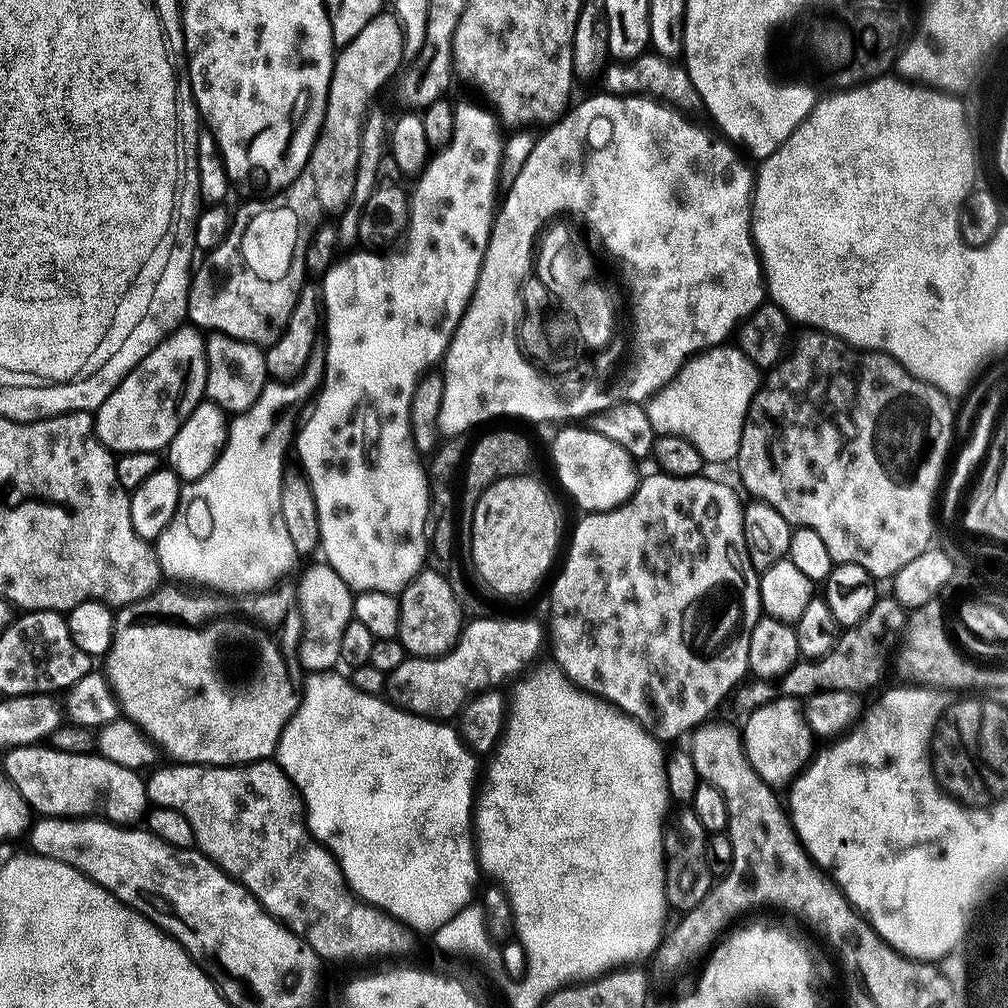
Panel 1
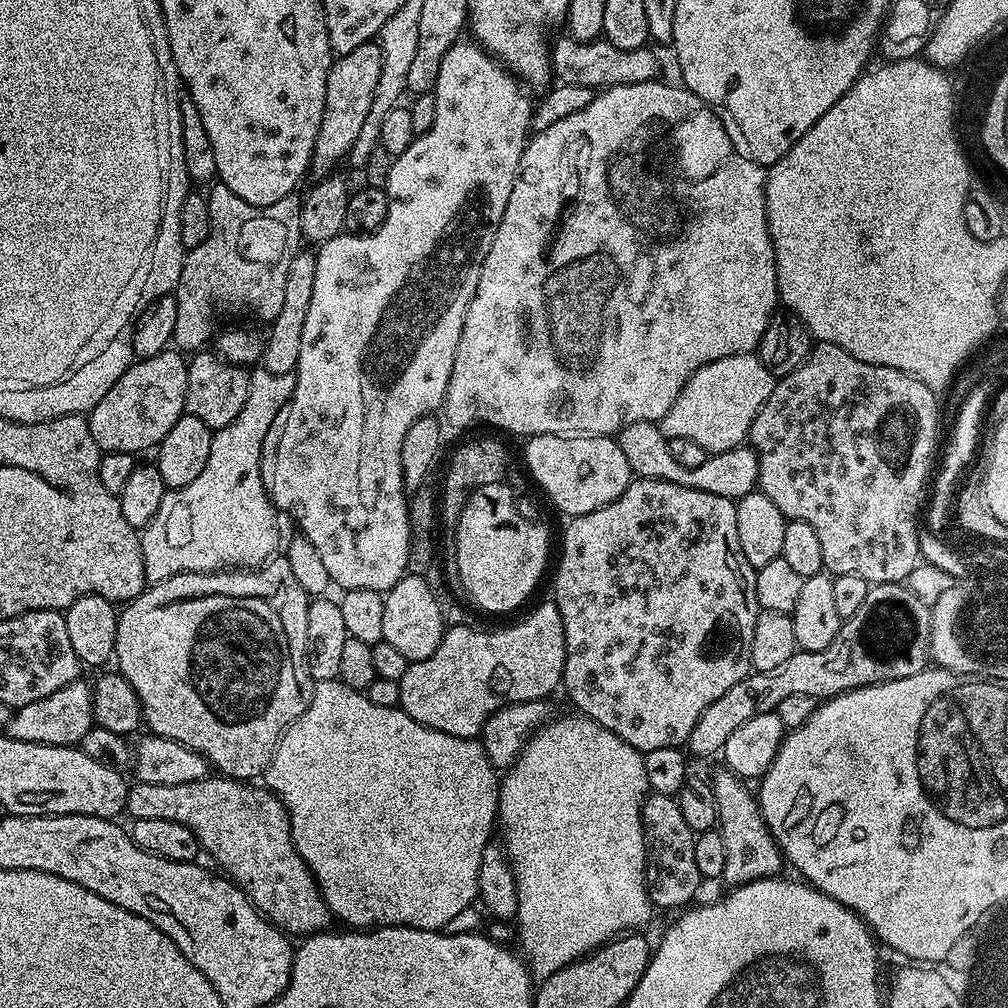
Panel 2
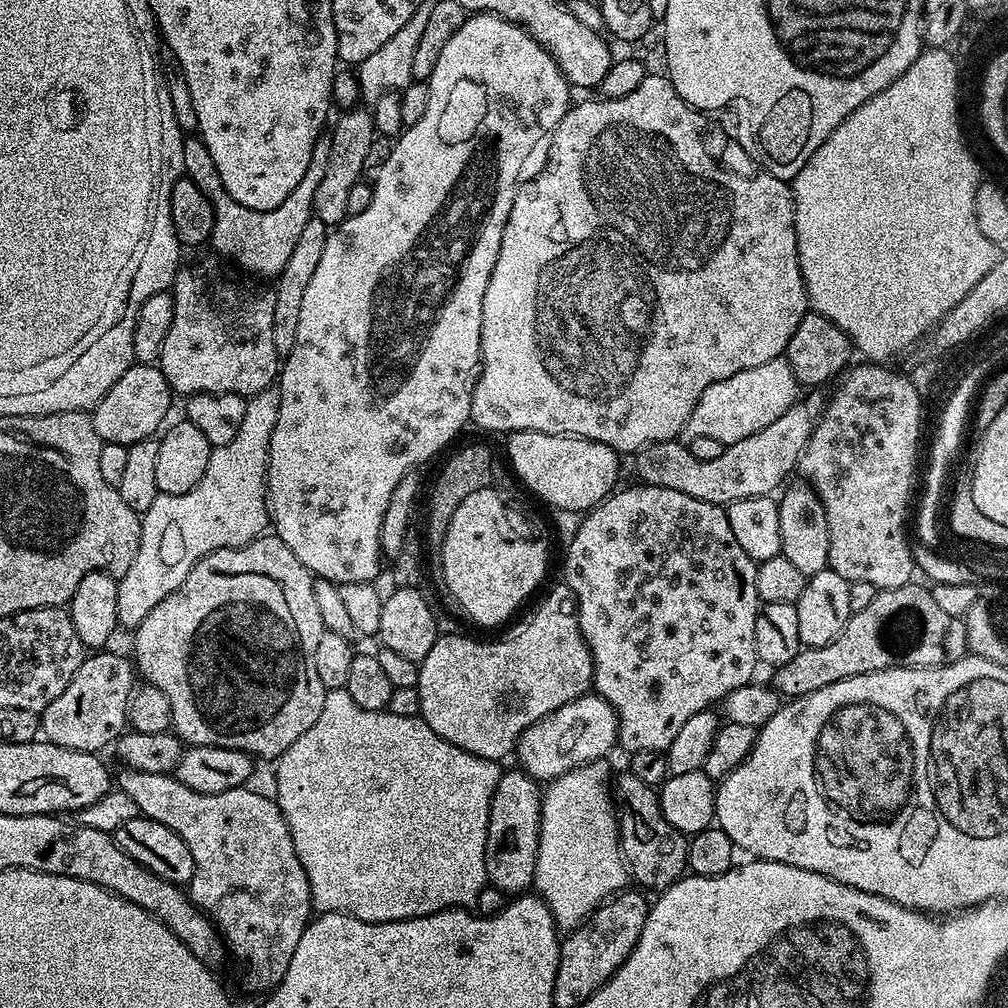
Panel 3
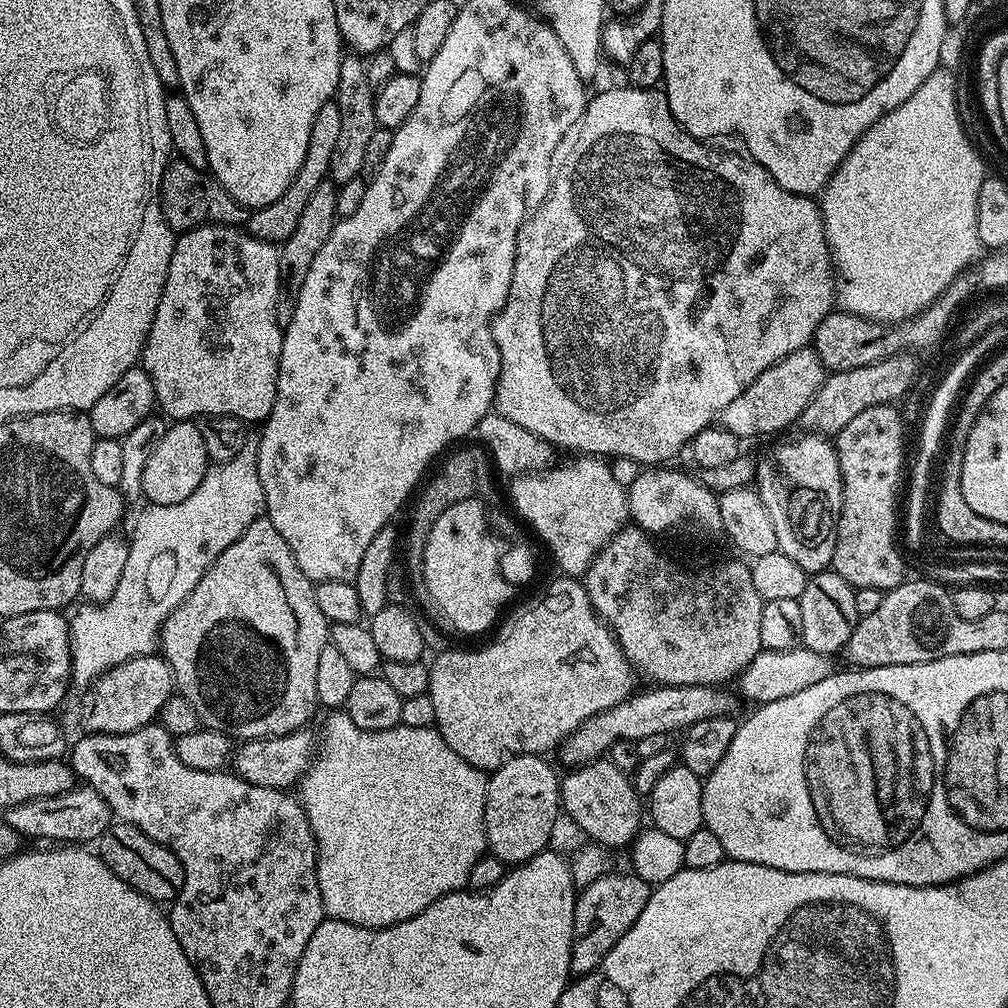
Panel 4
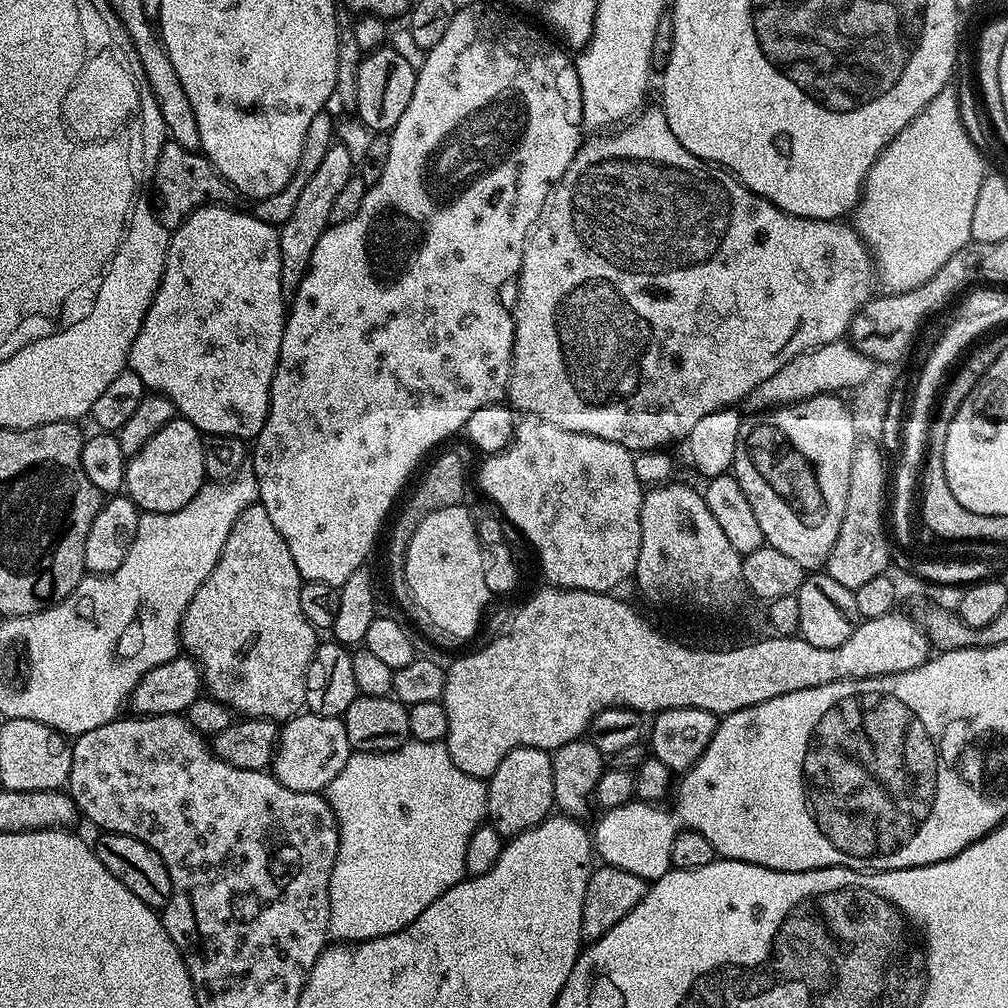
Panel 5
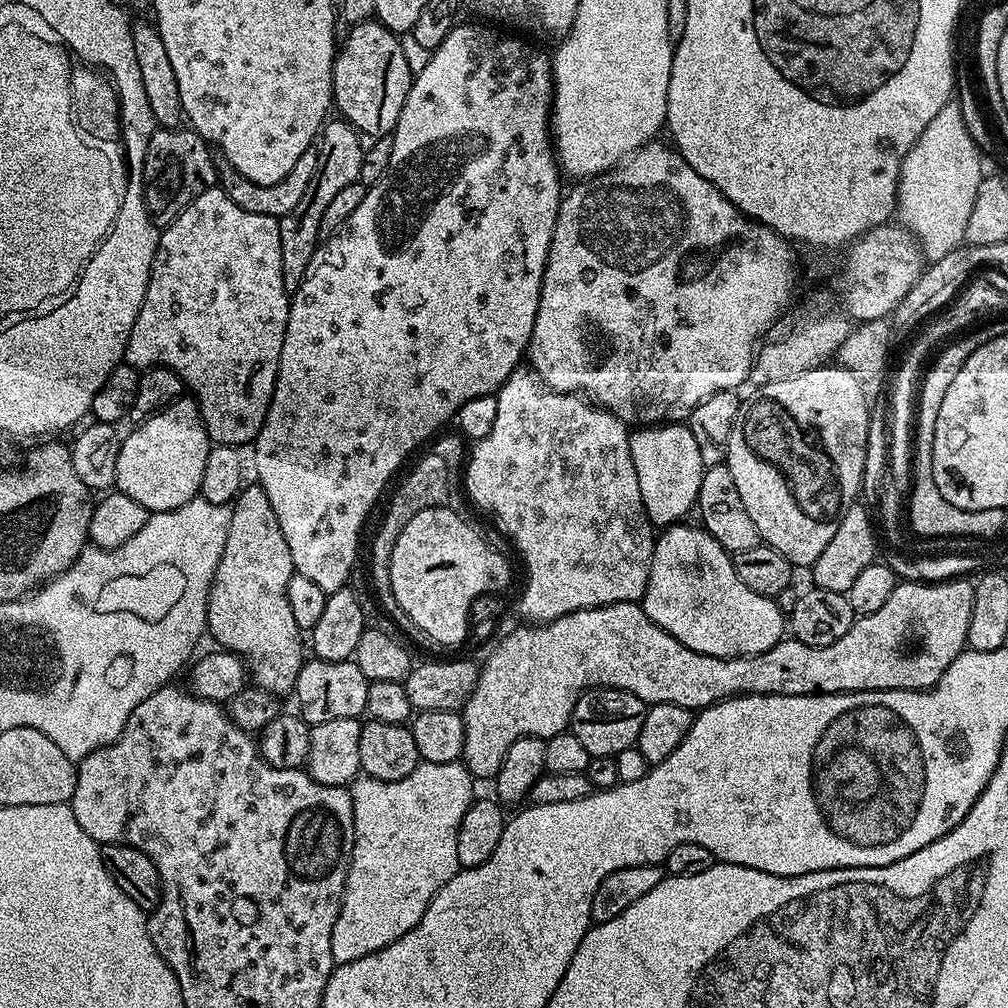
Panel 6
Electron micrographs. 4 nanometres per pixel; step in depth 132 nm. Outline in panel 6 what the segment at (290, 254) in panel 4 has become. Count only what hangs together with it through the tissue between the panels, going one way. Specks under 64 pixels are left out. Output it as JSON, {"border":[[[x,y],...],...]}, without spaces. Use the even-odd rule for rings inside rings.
{"border":[[[343,118],[329,119],[318,137],[318,152],[323,157],[323,160],[316,175],[312,177],[311,186],[285,216],[279,217],[280,241],[282,242],[282,278],[284,279],[284,289],[290,294],[298,290],[298,286],[310,266],[310,258],[314,258],[317,247],[321,243],[320,223],[322,222],[322,210],[326,210],[326,205],[338,194],[338,190],[343,190],[345,186],[355,184],[360,179],[362,158],[365,150],[365,145],[360,144],[360,140],[362,141],[361,133],[357,132],[347,120]]]}

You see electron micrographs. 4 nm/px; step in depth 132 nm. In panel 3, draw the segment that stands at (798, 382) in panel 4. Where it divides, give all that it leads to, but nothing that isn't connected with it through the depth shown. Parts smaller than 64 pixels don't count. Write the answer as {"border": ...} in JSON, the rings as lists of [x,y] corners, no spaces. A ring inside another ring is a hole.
{"border":[[[784,358],[762,362],[762,366],[750,366],[750,370],[738,370],[738,374],[730,374],[730,378],[722,378],[706,386],[702,398],[698,398],[698,404],[694,406],[688,419],[687,435],[714,438],[725,446],[742,442],[742,438],[750,438],[750,434],[758,434],[758,430],[766,430],[770,422],[778,422],[778,418],[782,418],[782,414],[786,414],[786,410],[790,410],[790,406],[797,403],[796,388],[798,389],[796,375]]]}

